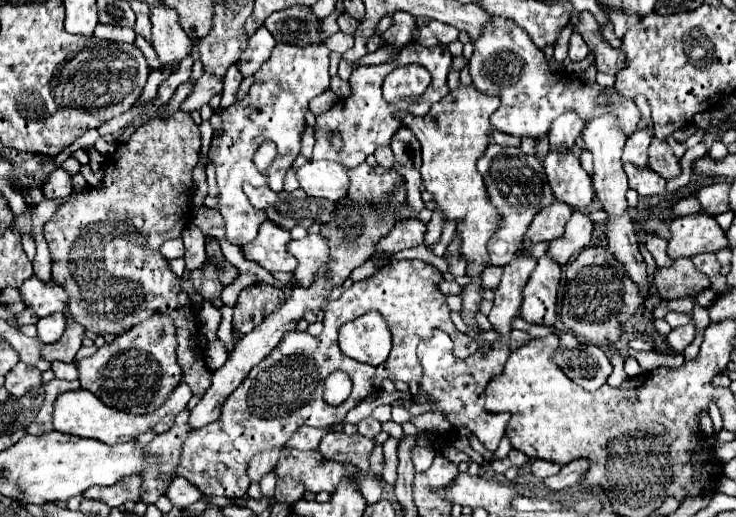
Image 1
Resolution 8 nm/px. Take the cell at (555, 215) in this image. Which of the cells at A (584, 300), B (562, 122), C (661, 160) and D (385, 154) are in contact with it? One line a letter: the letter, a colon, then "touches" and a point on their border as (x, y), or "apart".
A: apart
B: apart
C: apart
D: apart

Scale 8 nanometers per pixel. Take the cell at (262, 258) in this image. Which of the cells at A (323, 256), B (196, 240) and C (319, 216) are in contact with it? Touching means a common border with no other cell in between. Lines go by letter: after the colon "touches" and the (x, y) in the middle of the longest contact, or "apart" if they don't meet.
A: touches (292, 255)
B: apart
C: touches (278, 225)

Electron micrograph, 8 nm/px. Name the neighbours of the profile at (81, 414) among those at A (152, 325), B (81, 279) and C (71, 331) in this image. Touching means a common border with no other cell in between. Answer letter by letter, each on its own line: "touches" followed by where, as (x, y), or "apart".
A: touches (129, 412)
B: touches (189, 386)
C: apart

